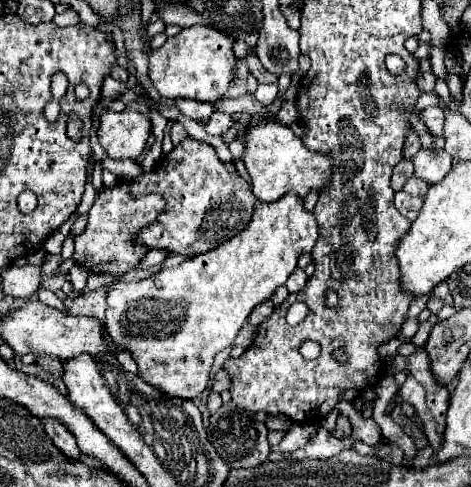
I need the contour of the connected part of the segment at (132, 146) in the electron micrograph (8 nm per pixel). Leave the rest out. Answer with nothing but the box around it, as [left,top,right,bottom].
[99,110,151,160]

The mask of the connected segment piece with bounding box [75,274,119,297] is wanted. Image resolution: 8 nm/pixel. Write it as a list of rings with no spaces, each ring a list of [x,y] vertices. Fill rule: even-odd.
[[[91,274],[87,279],[86,287],[82,291],[75,292],[75,295],[79,297],[88,294],[91,291],[112,283],[118,277],[117,274]]]

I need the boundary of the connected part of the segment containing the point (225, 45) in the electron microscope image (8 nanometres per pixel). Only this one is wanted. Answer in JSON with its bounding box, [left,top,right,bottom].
[149,26,235,102]

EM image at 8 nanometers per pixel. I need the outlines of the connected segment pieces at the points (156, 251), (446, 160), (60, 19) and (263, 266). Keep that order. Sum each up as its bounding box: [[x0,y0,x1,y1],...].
[[139,248,169,268],[413,150,451,184],[53,10,79,26],[105,192,317,400]]

